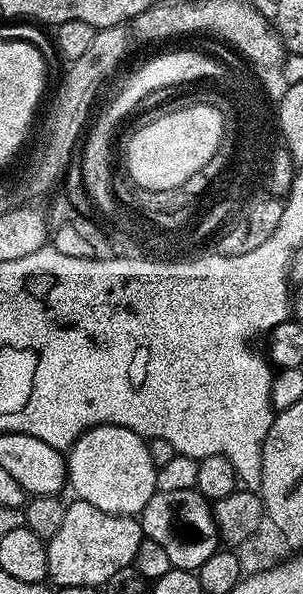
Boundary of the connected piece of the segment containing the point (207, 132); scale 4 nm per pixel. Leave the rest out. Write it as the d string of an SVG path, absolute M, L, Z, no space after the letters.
M197 104L183 107L181 111L164 115L155 123L140 128L139 131L130 132L128 134L129 142L125 145L125 169L129 172L130 179L134 181L132 184L139 189L150 189L151 192L181 187L195 171L199 171L215 155L215 151L223 139L223 131L223 117L215 106Z

